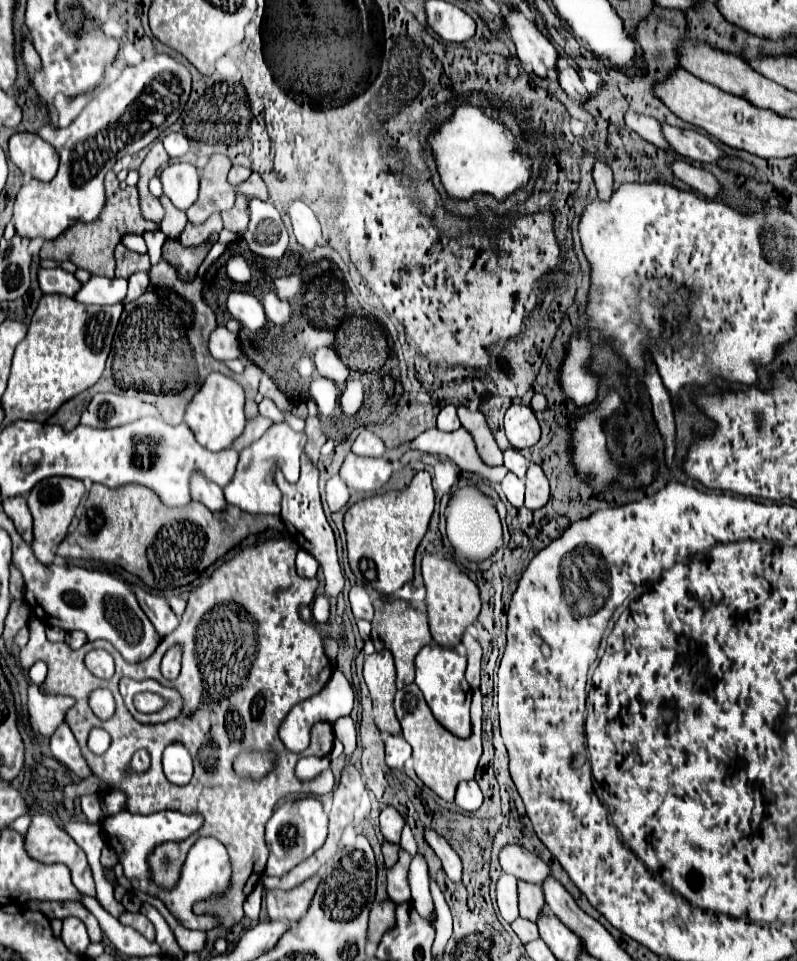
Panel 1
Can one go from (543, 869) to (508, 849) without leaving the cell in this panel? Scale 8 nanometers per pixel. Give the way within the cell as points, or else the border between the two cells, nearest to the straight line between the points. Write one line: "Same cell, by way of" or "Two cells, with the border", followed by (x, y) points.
Same cell, by way of (526, 864)

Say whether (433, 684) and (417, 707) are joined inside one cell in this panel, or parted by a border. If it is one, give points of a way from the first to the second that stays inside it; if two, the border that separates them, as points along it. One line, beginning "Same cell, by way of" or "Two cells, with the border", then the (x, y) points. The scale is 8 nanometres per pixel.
Two cells, with the border (414, 683), (417, 684), (419, 690), (423, 693), (431, 712), (433, 712), (433, 716), (451, 734), (459, 738), (468, 738), (472, 732), (471, 722)

